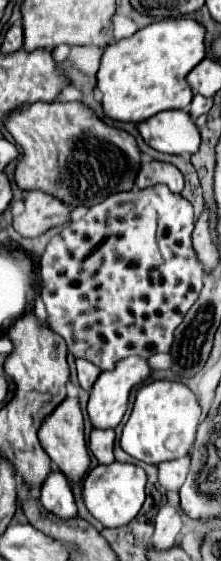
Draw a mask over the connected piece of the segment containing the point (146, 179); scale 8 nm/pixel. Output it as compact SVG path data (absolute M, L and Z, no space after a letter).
M142 162L138 176L136 176L136 186L138 188L148 188L154 184L166 184L170 186L172 192L182 192L184 188L184 176L182 172L166 162Z

